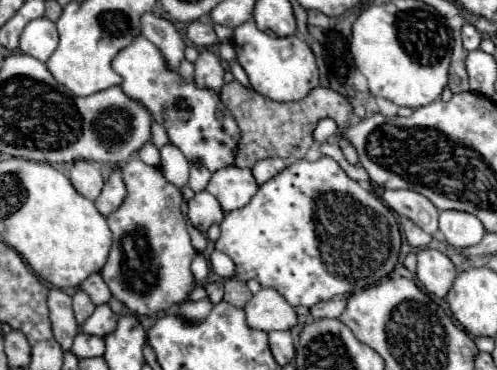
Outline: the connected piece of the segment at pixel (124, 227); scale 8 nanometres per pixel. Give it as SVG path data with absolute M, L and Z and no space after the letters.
M129 158L123 168L123 182L127 188L125 202L107 216L107 224L113 232L113 246L109 252L109 258L101 270L103 280L107 282L111 294L121 300L131 312L139 316L155 314L159 310L167 310L173 304L187 302L191 288L193 288L193 274L191 274L191 262L197 256L197 250L191 246L191 238L187 232L187 222L181 212L181 192L177 186L165 180L165 176L159 172L159 168L147 166L139 158Z

